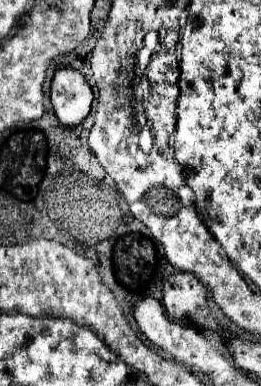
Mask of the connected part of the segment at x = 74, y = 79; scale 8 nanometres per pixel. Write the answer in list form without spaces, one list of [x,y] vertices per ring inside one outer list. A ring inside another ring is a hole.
[[[62,65],[56,69],[50,97],[58,119],[66,127],[80,125],[88,117],[94,99],[86,77],[70,65]]]

